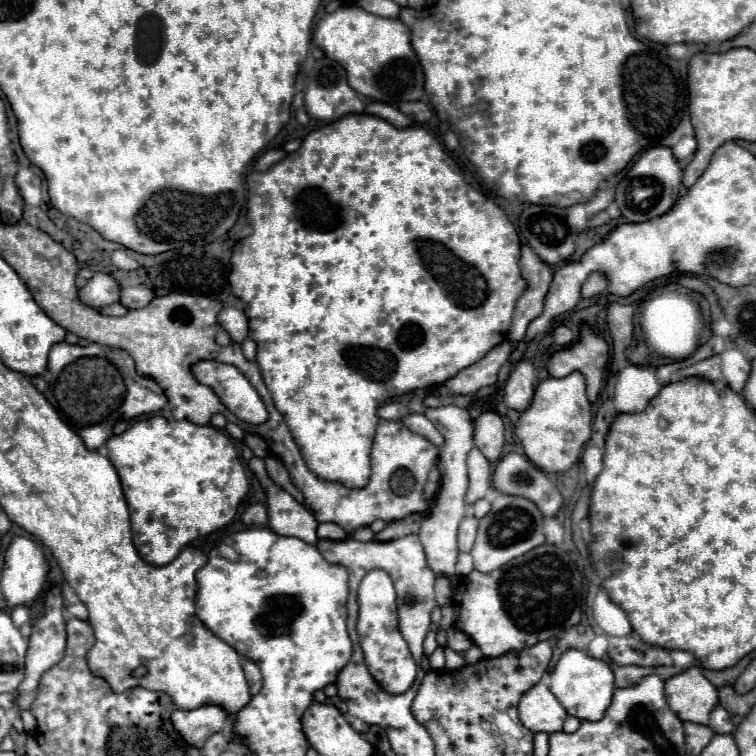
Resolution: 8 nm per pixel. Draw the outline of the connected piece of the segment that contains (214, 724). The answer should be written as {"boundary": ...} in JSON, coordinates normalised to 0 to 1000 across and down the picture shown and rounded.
{"boundary":[[[267,934],[251,942],[230,939],[228,958],[233,968],[259,989],[267,989],[270,981],[283,971],[299,963],[302,947],[291,934]]]}

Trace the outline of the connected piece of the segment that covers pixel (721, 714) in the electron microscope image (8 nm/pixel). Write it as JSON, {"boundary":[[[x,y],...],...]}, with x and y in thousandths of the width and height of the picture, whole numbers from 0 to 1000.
{"boundary":[[[947,934],[947,939],[942,939],[939,944],[939,958],[937,958],[947,971],[968,971],[971,966],[971,955],[968,955],[968,947],[955,937],[955,934]]]}

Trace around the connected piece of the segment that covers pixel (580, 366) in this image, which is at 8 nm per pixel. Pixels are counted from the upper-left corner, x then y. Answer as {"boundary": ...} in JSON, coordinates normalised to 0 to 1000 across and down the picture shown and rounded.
{"boundary":[[[775,431],[770,434],[767,452],[730,471],[730,476],[725,479],[725,492],[730,500],[746,500],[762,489],[770,492],[778,508],[780,532],[788,532],[796,513],[796,495],[806,475],[804,455]]]}

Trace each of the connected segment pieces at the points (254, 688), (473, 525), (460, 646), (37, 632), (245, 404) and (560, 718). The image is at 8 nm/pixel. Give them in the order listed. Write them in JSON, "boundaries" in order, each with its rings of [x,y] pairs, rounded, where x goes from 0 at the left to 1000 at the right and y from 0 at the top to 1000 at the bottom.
{"boundaries":[[[[323,873],[323,892],[331,907],[331,918],[341,918],[347,910],[347,892],[344,884],[333,873]]],[[[616,683],[606,698],[606,725],[608,730],[622,730],[624,720],[627,720],[627,709],[630,709],[630,698],[632,698],[632,688],[627,683]]],[[[593,831],[593,854],[601,860],[601,862],[606,862],[606,865],[614,865],[622,854],[624,854],[624,849],[622,849],[622,844],[614,839],[614,836],[608,836],[606,831]]],[[[69,778],[63,780],[61,786],[61,794],[58,794],[58,815],[53,820],[45,823],[42,828],[42,841],[40,841],[40,849],[37,849],[37,862],[34,862],[34,884],[32,884],[32,899],[26,902],[26,907],[21,910],[21,939],[40,939],[42,929],[45,929],[45,921],[48,921],[48,913],[50,913],[50,902],[53,902],[53,894],[69,884],[74,876],[79,876],[79,870],[85,868],[85,854],[87,854],[87,825],[85,825],[85,817],[82,817],[82,807],[85,807],[85,799],[82,799],[82,786],[77,778]]],[[[270,476],[254,487],[265,508],[272,508],[283,516],[291,532],[317,556],[328,561],[347,561],[354,556],[347,526],[323,500],[323,495],[304,481]]],[[[720,902],[706,905],[701,913],[690,918],[690,926],[685,931],[685,944],[688,955],[698,966],[725,968],[725,971],[743,966],[749,950],[749,939]]]]}

